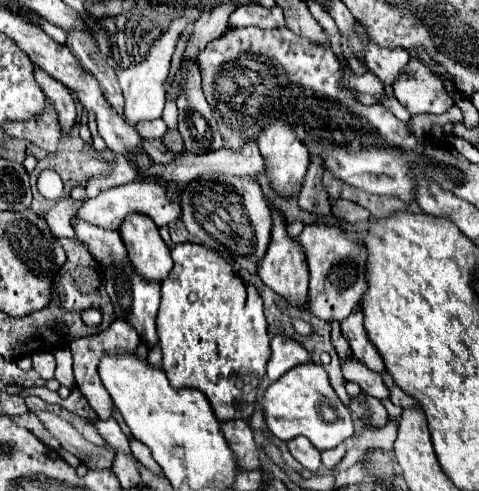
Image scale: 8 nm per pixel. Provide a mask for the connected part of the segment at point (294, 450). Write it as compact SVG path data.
M293 438L287 446L289 446L291 456L303 468L307 468L311 472L317 472L319 470L319 466L321 466L321 454L319 454L319 450L307 438Z

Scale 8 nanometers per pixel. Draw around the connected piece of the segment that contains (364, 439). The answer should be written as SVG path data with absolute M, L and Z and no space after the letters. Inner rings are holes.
M391 420L387 422L387 428L377 428L377 430L363 428L361 432L355 434L357 444L351 450L347 450L343 462L335 470L347 470L347 468L351 468L355 462L363 460L365 454L371 452L371 450L391 452L395 438L397 438L397 424L391 422Z

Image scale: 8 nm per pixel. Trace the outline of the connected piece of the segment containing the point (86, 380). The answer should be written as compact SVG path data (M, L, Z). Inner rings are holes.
M115 320L107 330L101 330L101 332L95 332L91 336L85 336L85 338L77 338L69 344L71 352L73 352L73 374L75 374L75 384L79 388L79 392L87 398L87 402L91 404L91 408L95 410L97 418L99 420L109 420L113 418L113 410L115 410L115 404L109 396L109 392L103 388L101 380L99 380L99 374L97 374L97 366L99 366L99 360L105 356L105 354L111 354L111 356L123 356L123 354L135 354L139 346L139 336L137 332L123 320Z

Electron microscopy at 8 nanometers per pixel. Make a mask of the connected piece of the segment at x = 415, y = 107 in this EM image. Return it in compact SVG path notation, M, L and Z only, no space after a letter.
M417 58L409 60L405 72L393 82L393 90L411 114L445 114L453 106L443 80Z

